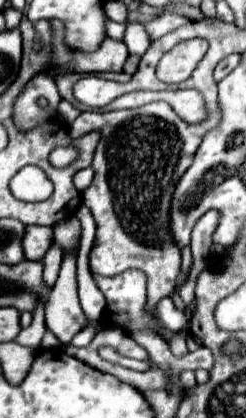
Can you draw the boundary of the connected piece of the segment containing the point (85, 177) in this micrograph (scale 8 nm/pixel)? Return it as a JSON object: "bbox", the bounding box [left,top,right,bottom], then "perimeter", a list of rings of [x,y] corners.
{"bbox":[75,168,93,192],"perimeter":[[[85,168],[85,170],[79,170],[79,172],[75,174],[75,188],[77,188],[79,192],[83,192],[85,188],[89,188],[91,180],[93,180],[93,168]]]}

